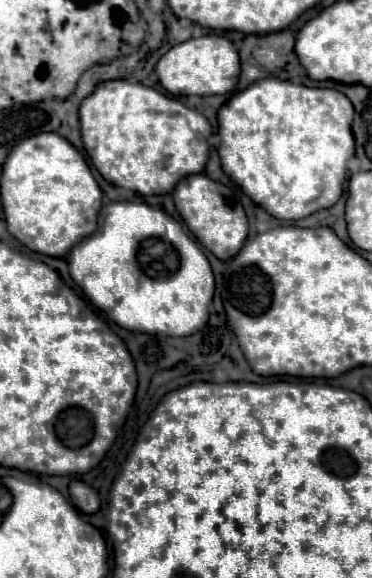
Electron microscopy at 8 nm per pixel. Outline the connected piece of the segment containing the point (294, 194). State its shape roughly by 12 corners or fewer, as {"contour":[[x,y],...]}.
{"contour":[[275,77],[217,113],[221,167],[271,217],[343,195],[351,101]]}

